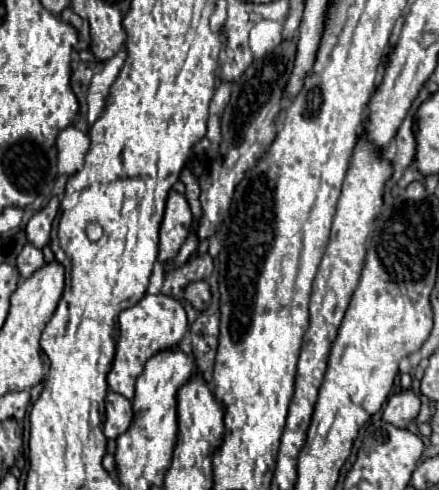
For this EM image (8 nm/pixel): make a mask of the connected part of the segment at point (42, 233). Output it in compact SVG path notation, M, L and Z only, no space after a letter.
M51 197L49 203L31 217L31 221L25 227L27 241L35 245L37 249L43 249L49 243L49 233L51 233L51 223L59 211L59 199Z

